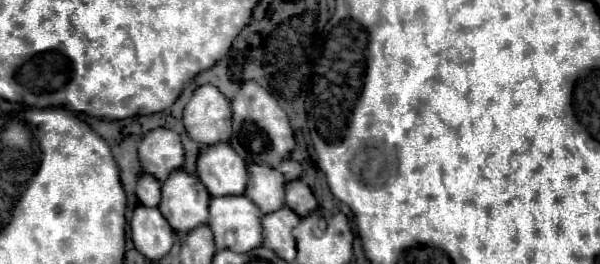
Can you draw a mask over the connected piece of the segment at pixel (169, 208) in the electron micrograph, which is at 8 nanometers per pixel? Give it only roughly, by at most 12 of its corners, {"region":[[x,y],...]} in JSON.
{"region":[[177,169],[159,211],[175,231],[207,223],[209,191]]}

